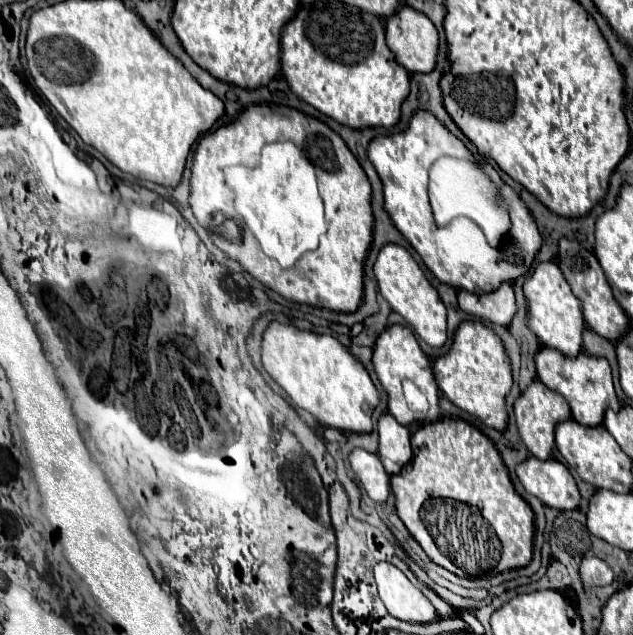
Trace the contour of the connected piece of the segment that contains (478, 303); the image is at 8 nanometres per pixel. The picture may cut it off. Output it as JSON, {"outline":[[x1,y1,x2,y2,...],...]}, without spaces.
{"outline":[[511,283,501,285,493,293,475,295,469,291,459,291,459,307,475,317,487,319,495,325,509,325,515,315,515,295]]}

